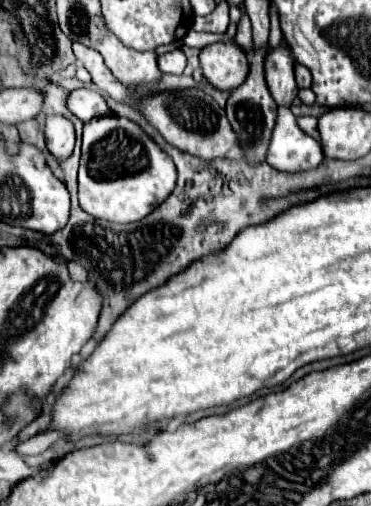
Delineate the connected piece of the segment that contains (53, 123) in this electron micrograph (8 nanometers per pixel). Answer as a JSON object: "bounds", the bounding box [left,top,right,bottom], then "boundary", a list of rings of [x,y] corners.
{"bounds":[45,115,75,159],"boundary":[[[51,115],[45,123],[45,141],[47,149],[57,159],[69,159],[75,147],[75,129],[69,119]]]}

